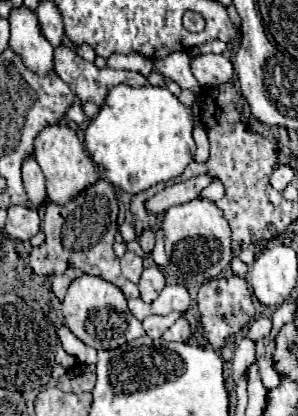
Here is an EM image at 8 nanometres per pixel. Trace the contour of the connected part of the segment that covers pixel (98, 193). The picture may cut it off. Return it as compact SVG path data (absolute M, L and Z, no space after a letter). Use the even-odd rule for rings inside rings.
M104 178L84 188L70 202L62 206L46 202L42 218L42 232L46 234L46 240L42 246L32 248L30 268L34 270L34 274L44 278L50 274L62 274L68 266L80 268L84 274L100 276L116 284L126 298L138 298L138 286L122 276L118 256L112 250L114 236L118 230L116 216L118 216L118 200L112 184L106 182Z

